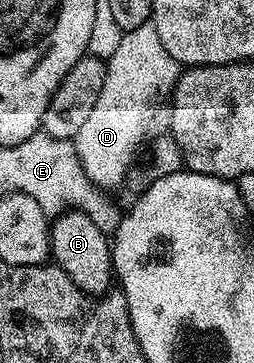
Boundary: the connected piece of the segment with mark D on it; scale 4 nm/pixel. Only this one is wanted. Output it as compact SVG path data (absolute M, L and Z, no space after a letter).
M151 21L122 32L118 48L106 60L98 100L73 140L82 167L94 185L111 191L125 183L139 143L169 135L172 110L171 102L166 99L172 96L182 70L182 64L164 48L159 31Z

